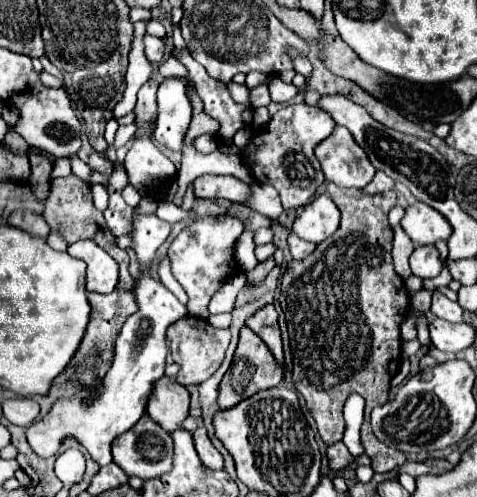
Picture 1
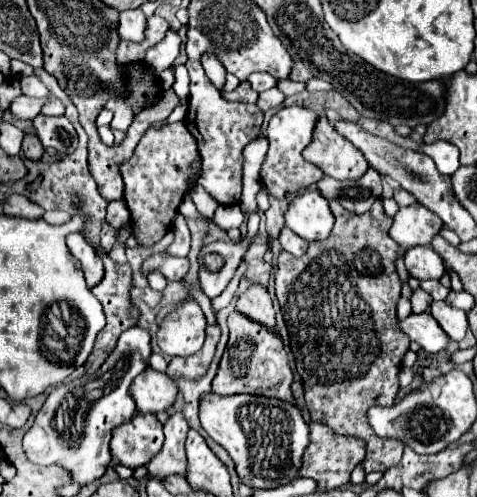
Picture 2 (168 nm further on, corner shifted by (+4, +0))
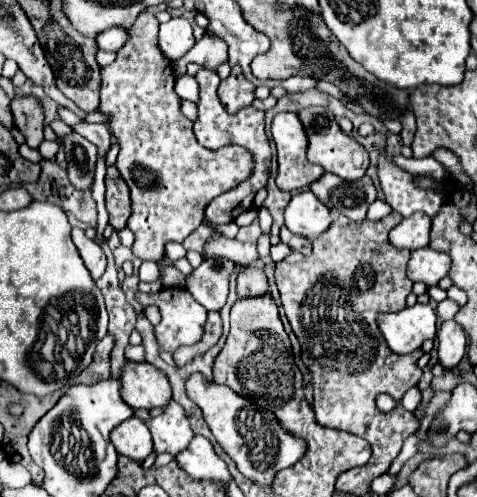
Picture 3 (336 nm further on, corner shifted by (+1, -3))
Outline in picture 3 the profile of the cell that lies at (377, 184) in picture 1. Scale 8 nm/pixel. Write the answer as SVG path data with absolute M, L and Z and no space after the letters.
M325 172L309 188L335 214L343 214L357 222L365 220L369 204L377 198L375 186L367 174L355 182L347 182L339 176Z

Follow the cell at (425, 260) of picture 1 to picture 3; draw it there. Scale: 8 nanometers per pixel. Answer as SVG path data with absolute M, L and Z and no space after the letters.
M419 248L411 252L411 260L407 266L407 276L413 282L423 282L427 286L435 286L441 278L447 276L451 266L451 258L433 248Z

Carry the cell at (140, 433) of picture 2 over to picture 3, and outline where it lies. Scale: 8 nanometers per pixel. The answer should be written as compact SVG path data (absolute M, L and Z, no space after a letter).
M127 418L111 432L111 442L119 454L131 460L145 460L153 452L153 440L147 424L141 418Z

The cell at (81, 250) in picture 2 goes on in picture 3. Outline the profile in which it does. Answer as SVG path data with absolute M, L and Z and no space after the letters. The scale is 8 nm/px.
M73 228L73 242L87 266L87 270L91 272L93 280L99 280L101 274L105 272L105 266L107 266L107 258L101 250L101 246L95 242L95 240L89 240L85 236L85 230L83 228Z

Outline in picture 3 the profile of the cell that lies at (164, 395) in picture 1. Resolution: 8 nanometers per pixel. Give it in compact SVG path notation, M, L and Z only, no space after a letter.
M125 362L121 368L121 398L131 408L165 406L171 400L167 376L147 362Z

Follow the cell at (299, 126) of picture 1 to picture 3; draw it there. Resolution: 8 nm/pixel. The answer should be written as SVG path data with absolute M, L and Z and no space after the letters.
M283 112L273 118L273 140L279 154L277 186L281 190L301 190L323 174L321 166L311 164L305 158L307 136L293 112Z

